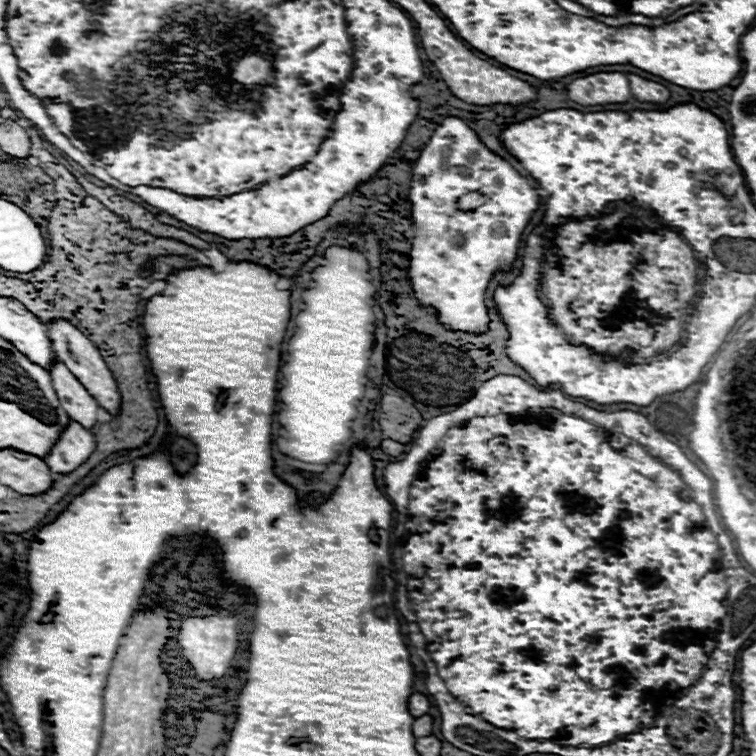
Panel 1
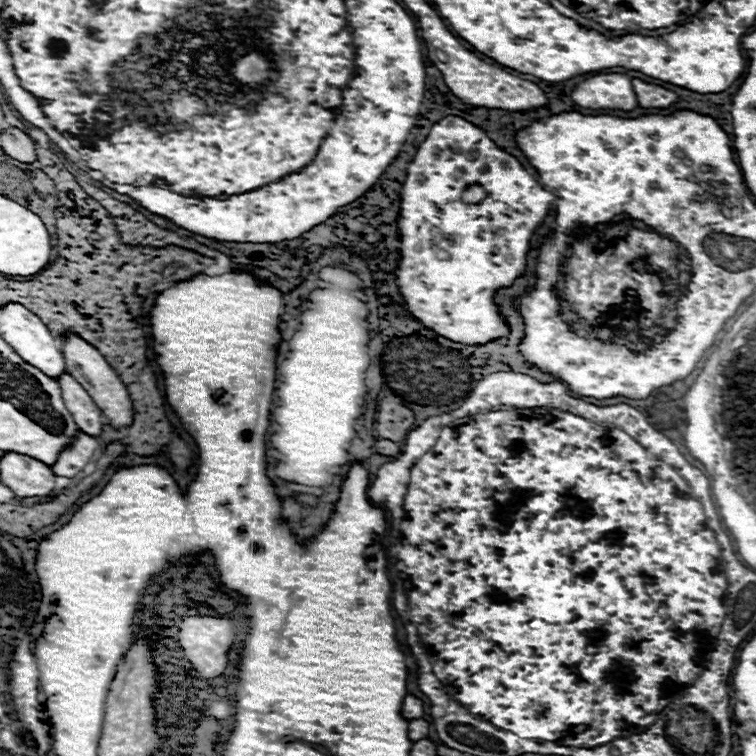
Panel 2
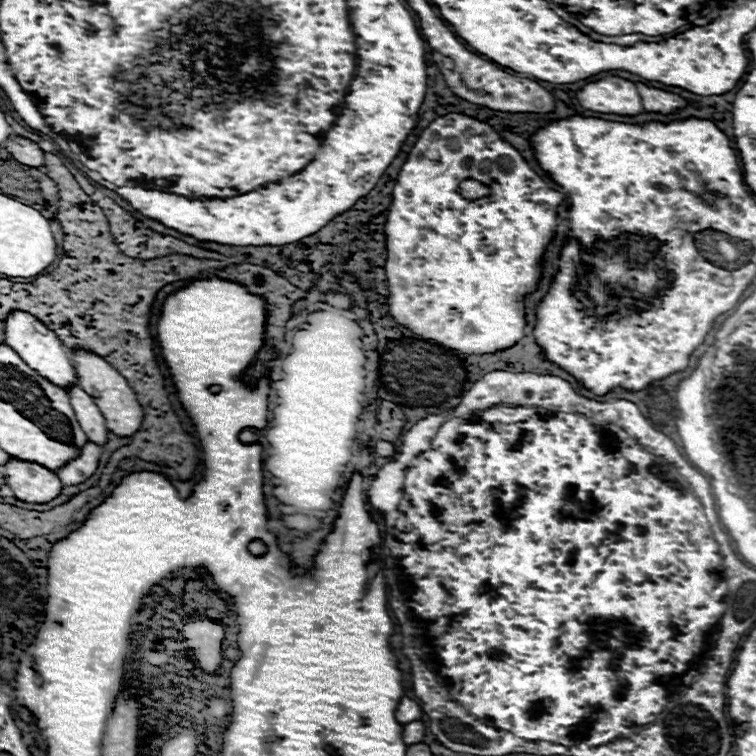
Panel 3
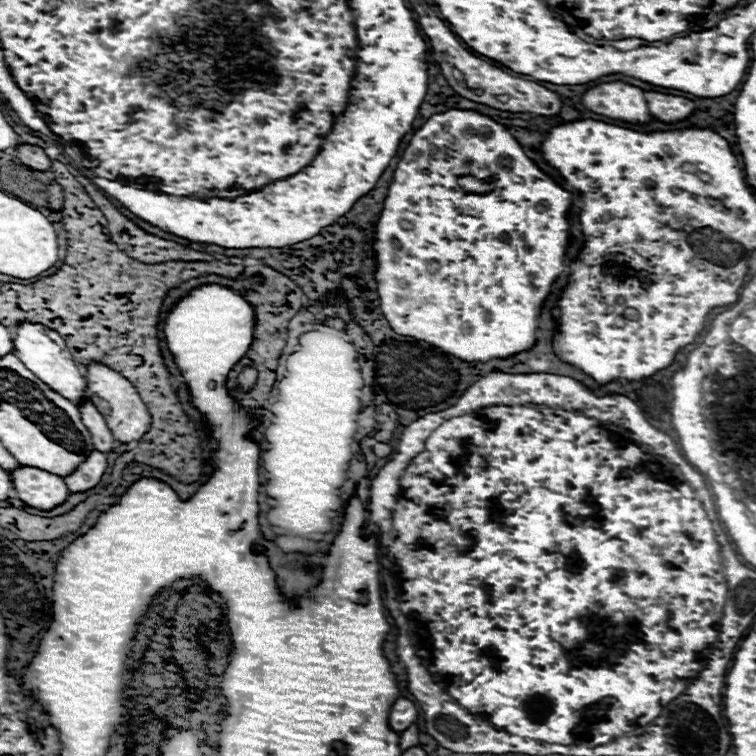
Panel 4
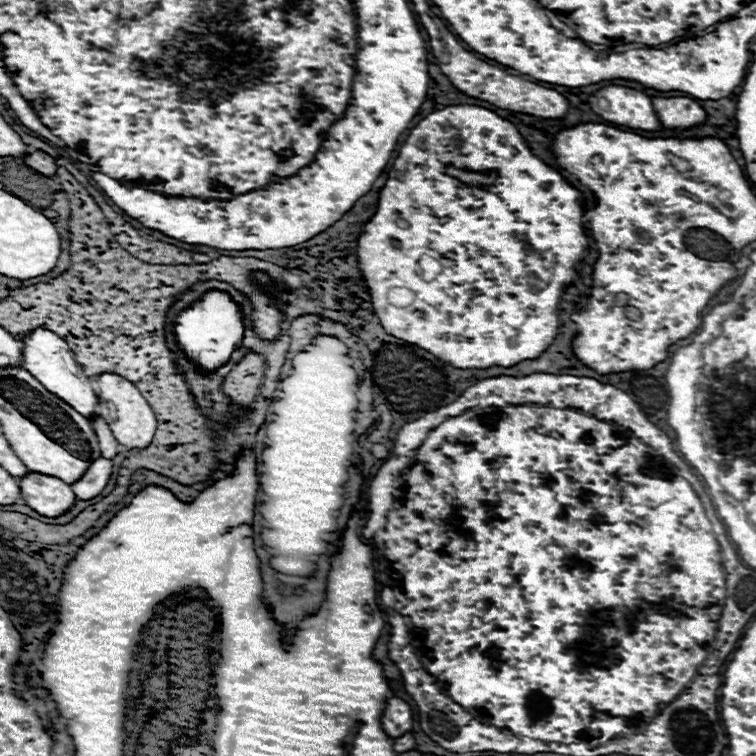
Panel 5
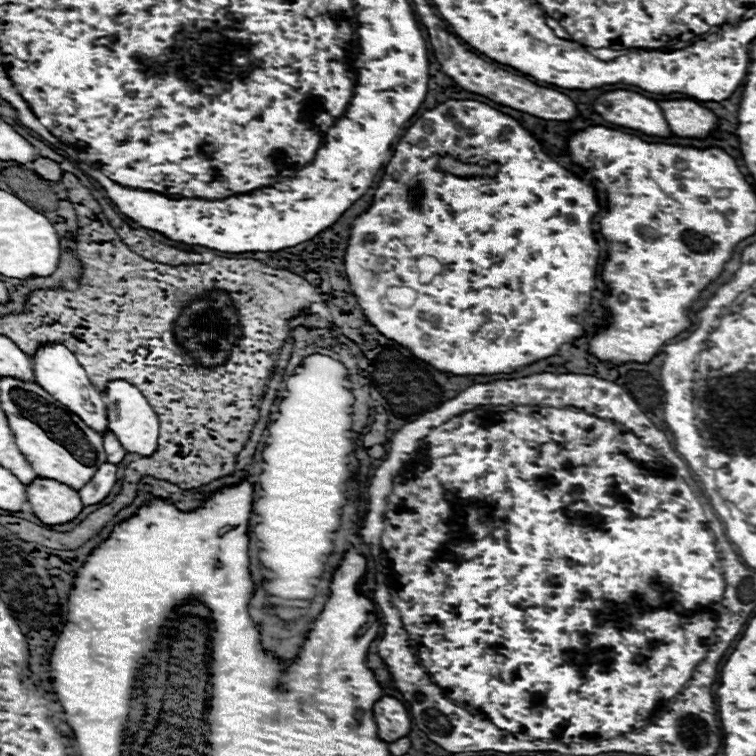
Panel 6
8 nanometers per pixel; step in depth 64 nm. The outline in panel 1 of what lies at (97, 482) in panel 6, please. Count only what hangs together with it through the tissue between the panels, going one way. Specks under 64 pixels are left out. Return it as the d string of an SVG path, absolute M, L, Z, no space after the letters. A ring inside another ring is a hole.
M70 420L68 426L60 432L58 440L46 454L44 462L52 472L72 472L76 470L92 452L96 450L94 434L82 428L78 422Z

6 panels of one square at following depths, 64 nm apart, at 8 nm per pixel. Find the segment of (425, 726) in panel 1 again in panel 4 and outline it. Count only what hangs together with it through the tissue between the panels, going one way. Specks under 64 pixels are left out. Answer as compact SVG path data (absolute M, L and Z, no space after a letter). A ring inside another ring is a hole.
M412 724L410 728L406 728L402 734L400 734L400 746L402 746L402 750L406 750L406 748L410 748L410 746L418 746L418 726L416 724Z

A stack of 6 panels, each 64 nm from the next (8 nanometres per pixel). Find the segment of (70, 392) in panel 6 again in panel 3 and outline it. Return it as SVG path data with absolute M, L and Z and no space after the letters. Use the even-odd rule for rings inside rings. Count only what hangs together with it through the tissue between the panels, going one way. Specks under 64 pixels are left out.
M22 310L10 312L4 320L4 338L6 338L6 344L14 348L20 354L20 358L24 358L26 364L30 364L30 368L38 370L38 374L42 374L44 378L50 378L50 382L54 382L56 386L68 388L70 382L76 382L76 374L66 346L58 340L58 336L52 330L46 328L44 322L40 322L32 314Z

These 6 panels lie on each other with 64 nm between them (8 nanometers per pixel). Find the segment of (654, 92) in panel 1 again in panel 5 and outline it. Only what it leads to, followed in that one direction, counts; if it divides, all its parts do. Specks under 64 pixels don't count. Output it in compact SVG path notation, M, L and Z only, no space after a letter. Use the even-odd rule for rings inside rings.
M652 96L652 106L666 128L690 128L702 124L706 118L706 112L690 98Z

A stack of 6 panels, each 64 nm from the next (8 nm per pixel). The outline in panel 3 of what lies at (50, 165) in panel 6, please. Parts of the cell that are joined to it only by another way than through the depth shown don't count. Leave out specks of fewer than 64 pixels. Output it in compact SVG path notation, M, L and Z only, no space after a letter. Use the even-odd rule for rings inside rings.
M10 136L6 142L4 142L4 148L8 150L8 154L12 154L14 160L26 164L26 166L32 166L32 168L38 168L42 166L44 162L44 152L40 150L40 146L24 136Z

